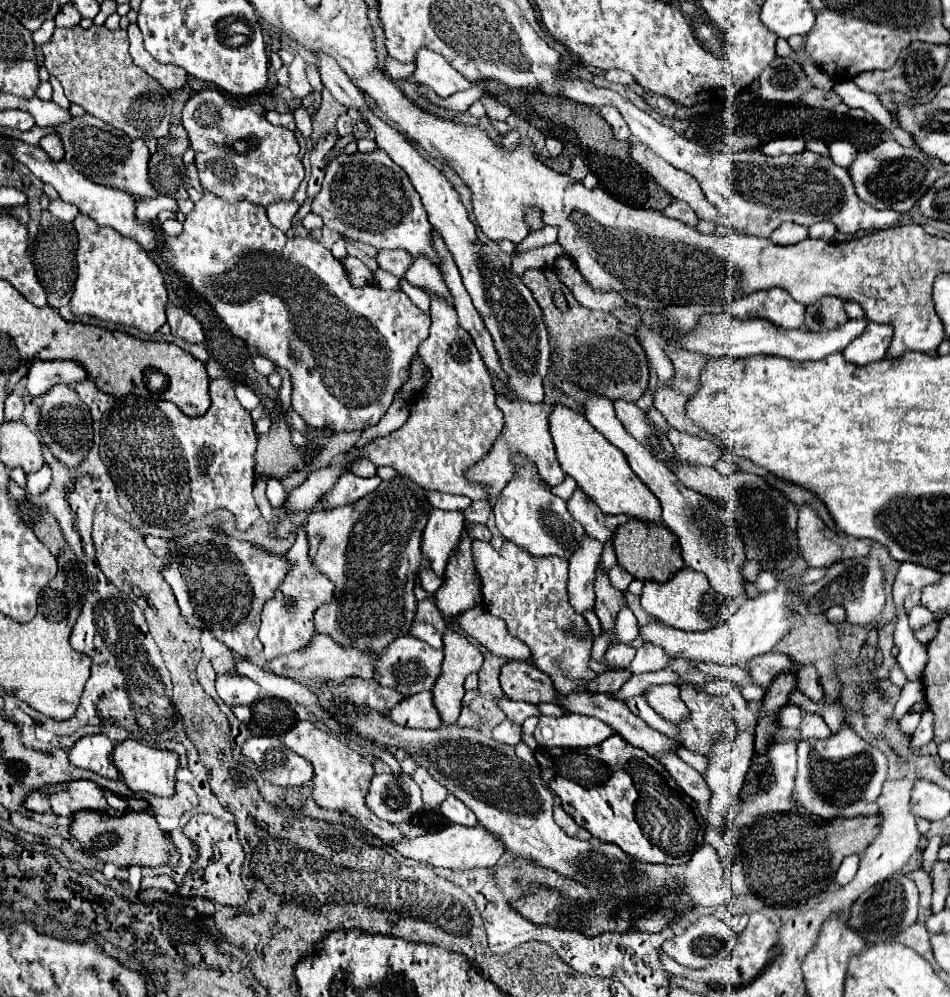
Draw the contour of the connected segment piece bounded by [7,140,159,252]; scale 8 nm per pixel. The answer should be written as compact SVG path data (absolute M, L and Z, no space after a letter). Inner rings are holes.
M17 140L17 144L9 144L7 152L9 152L17 162L25 164L39 180L43 180L45 184L51 184L51 186L59 192L61 200L75 204L81 214L91 216L99 226L111 226L111 228L115 228L119 234L129 236L129 238L135 238L147 252L159 248L159 244L155 242L155 230L153 230L147 222L143 224L143 222L139 222L139 220L135 218L135 200L133 200L129 194L125 194L125 192L121 192L121 190L105 188L105 186L101 186L101 184L91 182L89 178L85 178L83 174L79 174L79 172L77 172L71 164L67 164L65 160L59 160L59 162L49 160L49 156L45 156L45 152L43 152L39 146L29 146L29 144L25 144L23 140Z

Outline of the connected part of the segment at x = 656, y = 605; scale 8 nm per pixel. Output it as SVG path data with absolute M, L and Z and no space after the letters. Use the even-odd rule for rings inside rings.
M683 568L681 572L677 572L671 580L659 584L659 582L645 582L643 592L641 592L641 606L659 622L679 628L679 630L689 630L689 632L701 632L701 630L709 630L715 628L721 622L727 622L729 616L739 608L745 600L737 598L735 603L727 600L725 596L721 596L719 592L715 592L709 582L705 580L705 576L701 576L701 572L691 570L691 568Z

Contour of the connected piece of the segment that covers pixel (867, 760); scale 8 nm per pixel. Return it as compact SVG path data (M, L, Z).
M849 724L843 726L841 732L833 734L827 740L803 740L797 746L799 768L795 776L795 792L793 798L801 808L821 818L853 818L867 812L881 794L881 786L887 776L887 758L879 748L871 748Z

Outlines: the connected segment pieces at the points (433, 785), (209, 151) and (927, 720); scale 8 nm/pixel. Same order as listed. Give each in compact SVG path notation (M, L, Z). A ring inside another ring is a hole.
M417 768L417 770L411 774L411 778L417 782L417 786L419 786L421 792L423 792L423 806L425 806L427 810L437 810L437 808L441 806L441 802L443 802L443 800L447 798L447 794L449 794L447 788L441 786L439 782L435 782L425 768Z
M219 90L193 94L183 108L183 128L195 150L195 168L203 190L235 202L245 200L257 206L293 198L303 180L299 144L291 130L265 120L261 104L237 106Z
M925 708L921 722L919 722L919 728L917 728L917 732L913 734L913 740L911 740L913 752L919 752L919 748L925 746L931 740L933 740L933 714L931 714L929 708Z

